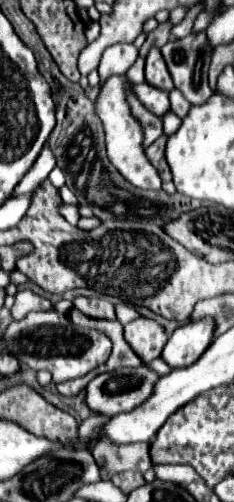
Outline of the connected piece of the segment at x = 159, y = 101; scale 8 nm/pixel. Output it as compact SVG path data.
M136 84L136 90L134 94L138 96L138 100L144 104L144 108L148 108L152 114L156 116L162 116L164 112L168 112L170 108L170 102L168 102L168 92L160 90L160 88L154 88L150 84Z

